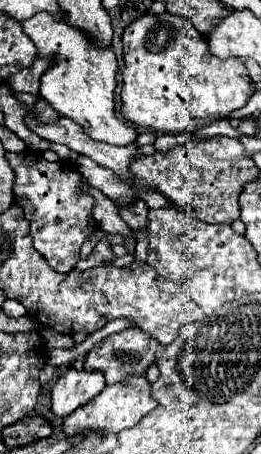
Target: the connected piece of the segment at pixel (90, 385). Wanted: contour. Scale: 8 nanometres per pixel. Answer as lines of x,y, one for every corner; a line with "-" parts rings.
69,369
51,391
51,411
59,417
67,417
81,407
81,403
93,401
103,387
105,379
101,373

